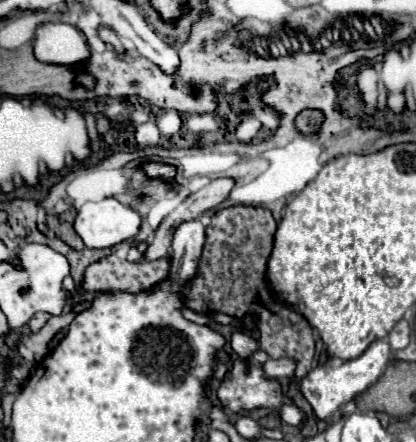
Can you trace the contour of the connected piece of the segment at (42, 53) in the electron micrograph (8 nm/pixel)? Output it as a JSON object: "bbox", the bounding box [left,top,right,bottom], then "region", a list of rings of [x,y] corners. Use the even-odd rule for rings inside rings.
{"bbox":[34,24,90,64],"region":[[[44,24],[34,36],[34,54],[48,64],[80,64],[90,52],[84,34],[70,24]]]}

